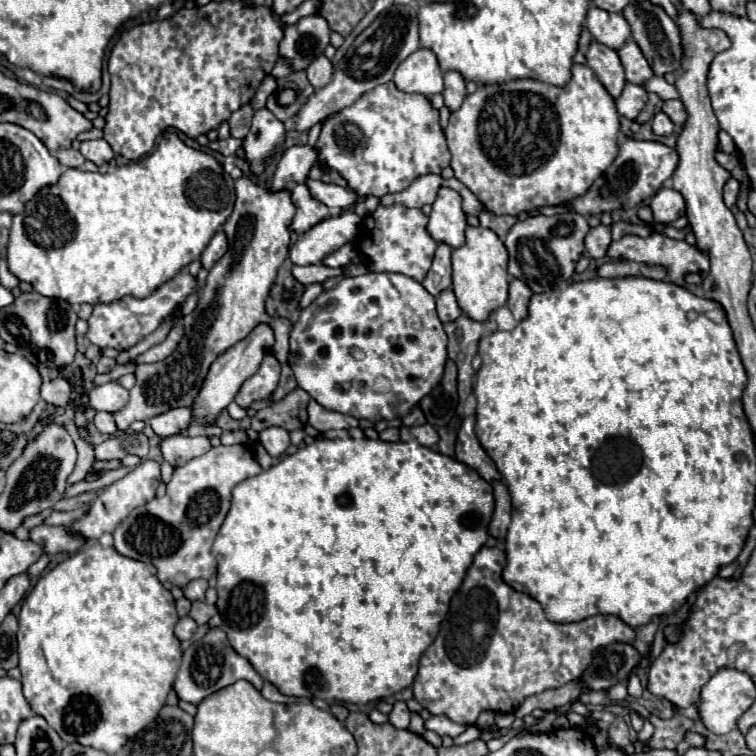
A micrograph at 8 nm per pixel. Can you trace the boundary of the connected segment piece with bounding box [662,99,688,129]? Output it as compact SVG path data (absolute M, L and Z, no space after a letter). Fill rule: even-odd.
M672 99L672 101L664 101L664 107L662 107L662 111L672 119L672 123L676 125L676 129L680 129L680 127L684 127L684 119L688 117L686 115L686 111L684 111L684 105L682 105L682 101L678 101L678 99Z

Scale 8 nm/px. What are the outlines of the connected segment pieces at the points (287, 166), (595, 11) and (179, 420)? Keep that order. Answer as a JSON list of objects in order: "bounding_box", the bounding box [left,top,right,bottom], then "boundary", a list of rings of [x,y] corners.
[{"bounding_box":[270,147,316,191],"boundary":[[[290,147],[284,151],[282,159],[276,165],[274,177],[270,181],[270,191],[286,191],[304,183],[308,179],[308,171],[316,161],[314,147]]]},{"bounding_box":[586,5,632,49],"boundary":[[[592,5],[588,9],[588,17],[586,17],[586,29],[592,33],[592,37],[612,49],[620,49],[624,47],[624,43],[632,37],[630,25],[628,21],[618,15],[618,13],[608,13],[604,9],[598,9],[596,5]]]},{"bounding_box":[148,409,192,437],"boundary":[[[170,409],[158,417],[152,417],[148,423],[154,429],[154,433],[160,437],[178,435],[186,431],[188,425],[192,423],[192,411],[190,409]]]}]

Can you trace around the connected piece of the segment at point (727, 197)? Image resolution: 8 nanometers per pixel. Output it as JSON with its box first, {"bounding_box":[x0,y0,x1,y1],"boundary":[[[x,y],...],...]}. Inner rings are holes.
{"bounding_box":[724,179,740,207],"boundary":[[[730,179],[726,185],[724,185],[724,203],[728,207],[734,207],[736,203],[736,197],[738,197],[738,191],[740,191],[740,183],[736,179]]]}

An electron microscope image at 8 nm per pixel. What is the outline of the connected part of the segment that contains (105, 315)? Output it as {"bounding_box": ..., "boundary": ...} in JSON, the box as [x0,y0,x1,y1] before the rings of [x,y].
{"bounding_box":[86,273,196,351],"boundary":[[[180,273],[172,281],[160,285],[146,299],[136,299],[132,295],[126,295],[118,301],[112,301],[112,303],[100,303],[94,307],[94,313],[88,319],[86,337],[96,347],[114,347],[118,351],[126,351],[126,349],[134,347],[138,341],[142,341],[146,335],[150,335],[174,311],[176,305],[186,301],[186,297],[194,289],[196,289],[196,279],[188,273]]]}

